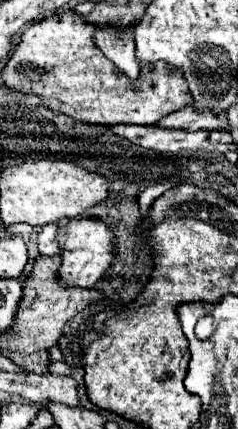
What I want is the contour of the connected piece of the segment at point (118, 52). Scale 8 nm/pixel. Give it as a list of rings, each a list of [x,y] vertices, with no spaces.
[[[105,27],[97,33],[97,47],[103,51],[107,59],[111,59],[125,75],[137,79],[139,61],[135,57],[135,43],[129,31],[121,31],[117,27]]]

